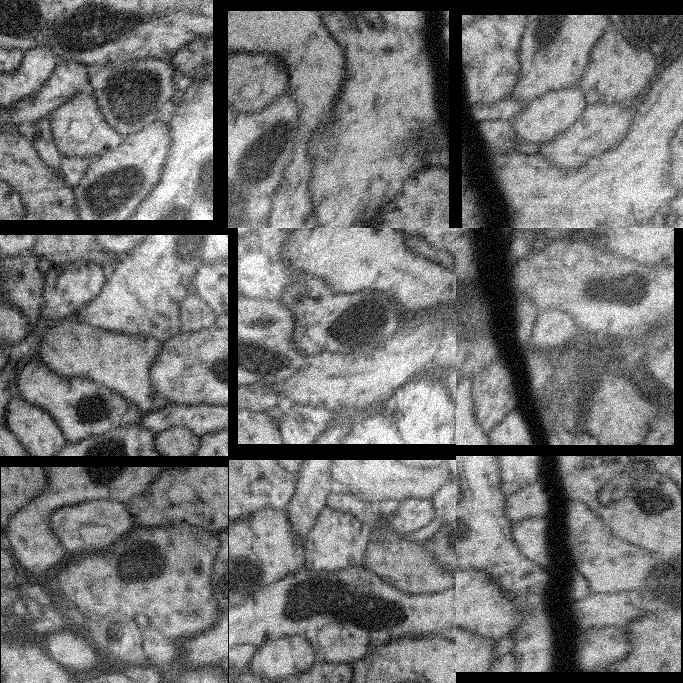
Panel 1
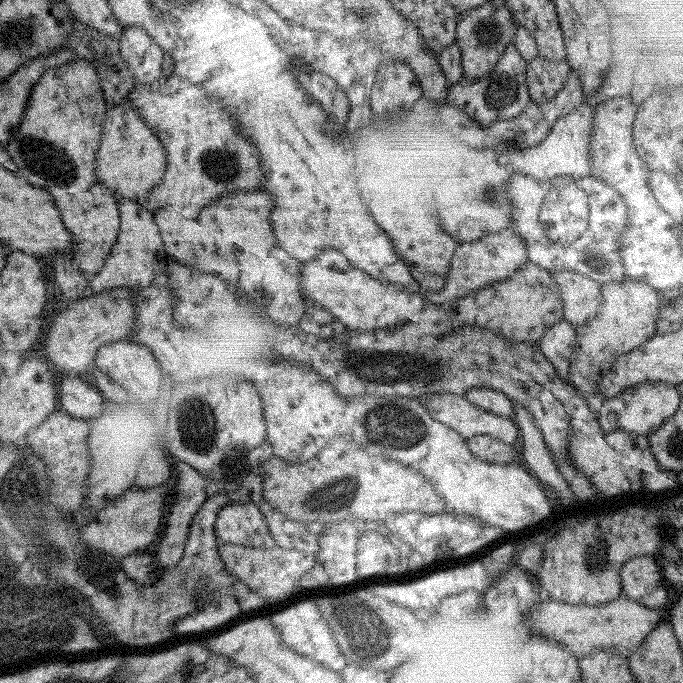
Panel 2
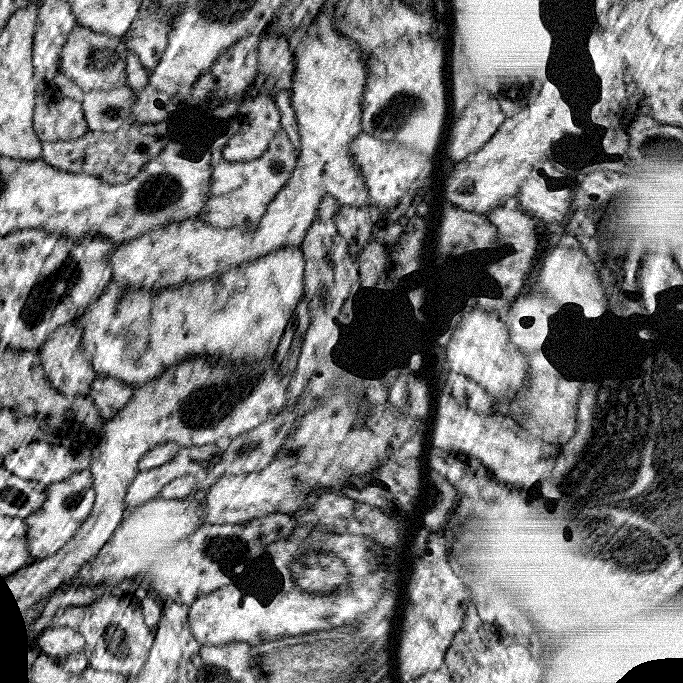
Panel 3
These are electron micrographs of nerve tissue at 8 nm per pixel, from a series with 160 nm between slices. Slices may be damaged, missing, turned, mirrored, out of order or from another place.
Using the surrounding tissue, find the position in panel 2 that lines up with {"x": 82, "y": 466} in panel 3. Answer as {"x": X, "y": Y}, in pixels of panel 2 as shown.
{"x": 609, "y": 416}

